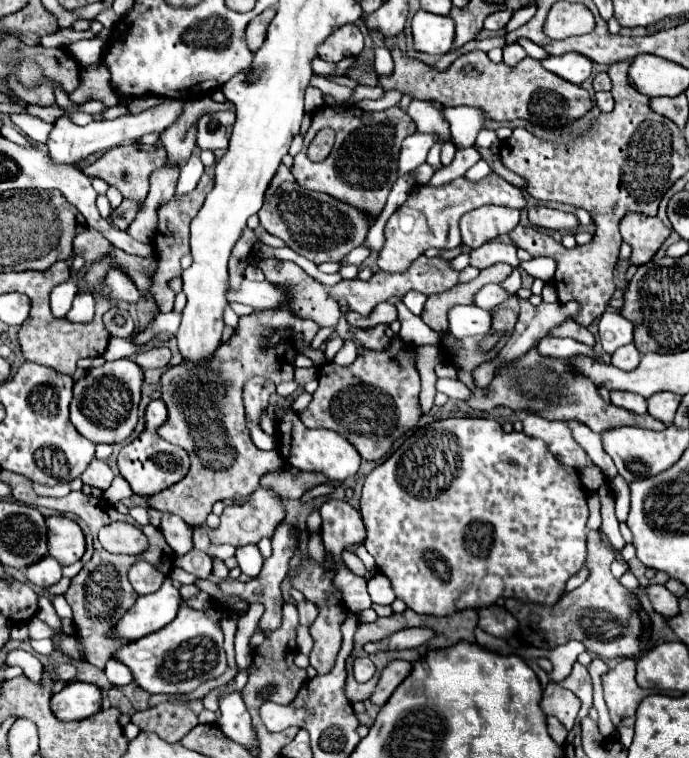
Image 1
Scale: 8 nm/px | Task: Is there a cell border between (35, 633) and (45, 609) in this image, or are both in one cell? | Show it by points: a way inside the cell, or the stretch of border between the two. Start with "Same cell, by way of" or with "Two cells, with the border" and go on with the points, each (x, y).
Two cells, with the border (36, 616), (38, 619), (40, 619), (40, 621), (43, 621), (44, 623), (46, 623), (46, 625), (53, 627), (55, 630), (59, 632)

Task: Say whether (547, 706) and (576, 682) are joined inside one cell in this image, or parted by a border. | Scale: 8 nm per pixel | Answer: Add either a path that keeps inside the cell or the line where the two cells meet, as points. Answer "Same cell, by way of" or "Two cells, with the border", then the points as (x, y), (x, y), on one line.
Two cells, with the border (559, 683), (562, 687), (574, 693), (581, 701), (577, 722)

